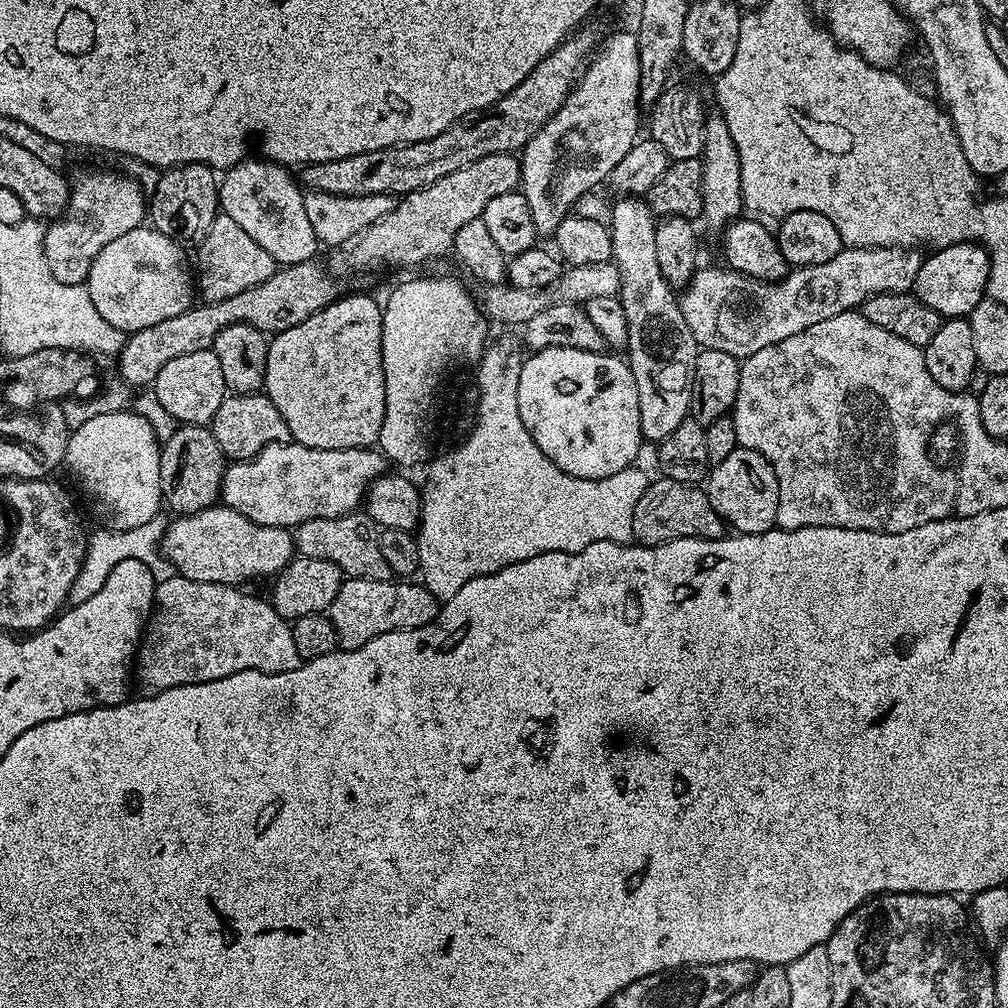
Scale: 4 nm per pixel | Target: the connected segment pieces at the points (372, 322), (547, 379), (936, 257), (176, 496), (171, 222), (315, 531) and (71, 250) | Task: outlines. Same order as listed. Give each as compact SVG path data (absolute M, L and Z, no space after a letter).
M341 295L322 310L310 314L306 322L298 322L298 326L290 326L290 330L282 330L271 337L266 358L266 378L263 391L278 406L278 414L286 422L292 440L302 446L310 446L318 450L342 450L343 448L372 448L379 441L382 430L382 418L386 414L386 378L382 366L382 311L381 301L371 300L368 296Z
M547 348L532 352L522 366L522 374L518 378L518 414L522 414L522 426L526 426L538 450L542 450L558 470L574 478L610 478L610 474L618 474L618 470L633 467L637 463L640 443L645 443L634 374L628 368L627 359L620 357L619 360L616 356L619 355Z
M969 242L966 244L951 244L945 248L937 248L931 253L933 256L925 255L920 262L920 269L912 283L912 292L919 300L926 302L930 310L938 310L942 318L964 318L968 313L978 306L978 302L986 299L988 290L988 279L990 278L990 258L988 250L982 244Z
M203 424L177 427L173 437L162 444L160 460L163 503L167 507L169 504L173 513L189 516L198 510L213 507L220 500L226 457L213 438L211 427Z
M184 164L161 173L157 186L150 194L150 224L184 246L187 240L199 242L204 237L219 207L219 181L215 171L206 164Z
M363 511L347 512L338 518L310 518L294 529L294 548L306 558L334 562L345 577L354 580L390 580L393 573L379 548L378 526Z
M84 172L80 177L73 179L68 193L68 206L64 213L55 217L44 230L44 253L46 262L58 278L58 282L67 284L84 284L88 278L91 264L104 246L122 237L130 230L141 227L146 220L146 192L140 187L139 181L128 174L119 176L116 172Z

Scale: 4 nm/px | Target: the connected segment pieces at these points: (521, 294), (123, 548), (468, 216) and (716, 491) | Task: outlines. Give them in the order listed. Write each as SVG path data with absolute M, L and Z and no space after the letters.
M614 263L606 264L573 264L561 271L559 278L545 288L516 288L507 282L489 284L483 289L482 311L489 321L497 320L500 324L522 326L534 318L534 314L546 310L546 306L559 304L578 304L583 306L590 298L615 296L620 291L619 270Z
M155 518L146 522L144 526L138 526L137 529L122 530L121 532L101 527L100 532L91 533L88 536L88 549L84 551L84 561L78 570L78 578L74 578L74 586L70 586L68 604L81 604L86 602L86 598L98 594L98 590L102 590L110 570L126 558L138 558L138 562L142 562L150 570L150 574L157 582L169 580L174 575L174 569L160 550L160 539L164 537L166 527L165 521L161 520Z
M503 152L502 154L486 154L486 158L478 158L478 162L470 162L470 166L462 166L462 170L454 170L454 174L446 174L446 178L438 178L438 182L434 182L430 186L426 186L422 190L414 190L408 195L399 197L396 200L394 210L390 210L390 214L382 214L382 218L378 218L378 222L374 222L370 226L366 226L366 230L362 230L356 235L356 239L351 241L348 252L348 264L356 272L376 272L379 268L384 268L389 264L392 268L408 268L411 264L422 264L426 260L436 260L439 256L449 255L452 252L452 243L458 234L458 230L462 230L462 226L466 226L466 222L474 222L483 217L487 204L494 198L498 198L498 194L510 194L517 191L521 187L520 182L520 157L519 155Z
M737 446L727 458L722 458L722 462L711 465L706 477L706 491L711 506L733 533L753 536L777 527L778 478L774 466L770 466L757 448Z

